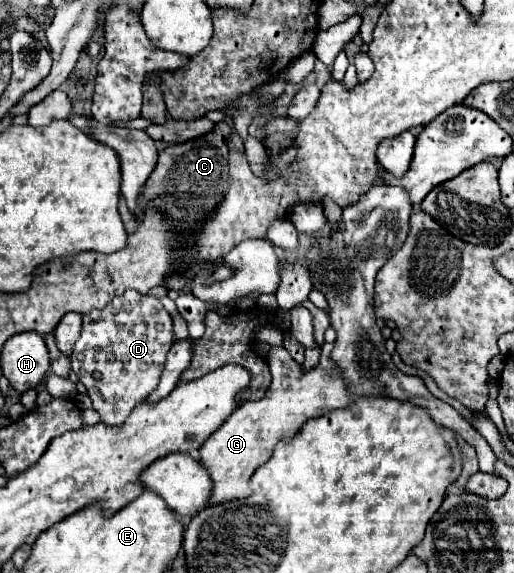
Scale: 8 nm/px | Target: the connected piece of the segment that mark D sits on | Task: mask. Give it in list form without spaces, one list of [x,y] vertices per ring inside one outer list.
[[[127,291],[103,309],[83,315],[83,331],[73,347],[71,361],[105,425],[123,425],[135,405],[143,403],[157,387],[173,343],[173,319],[151,295]]]

